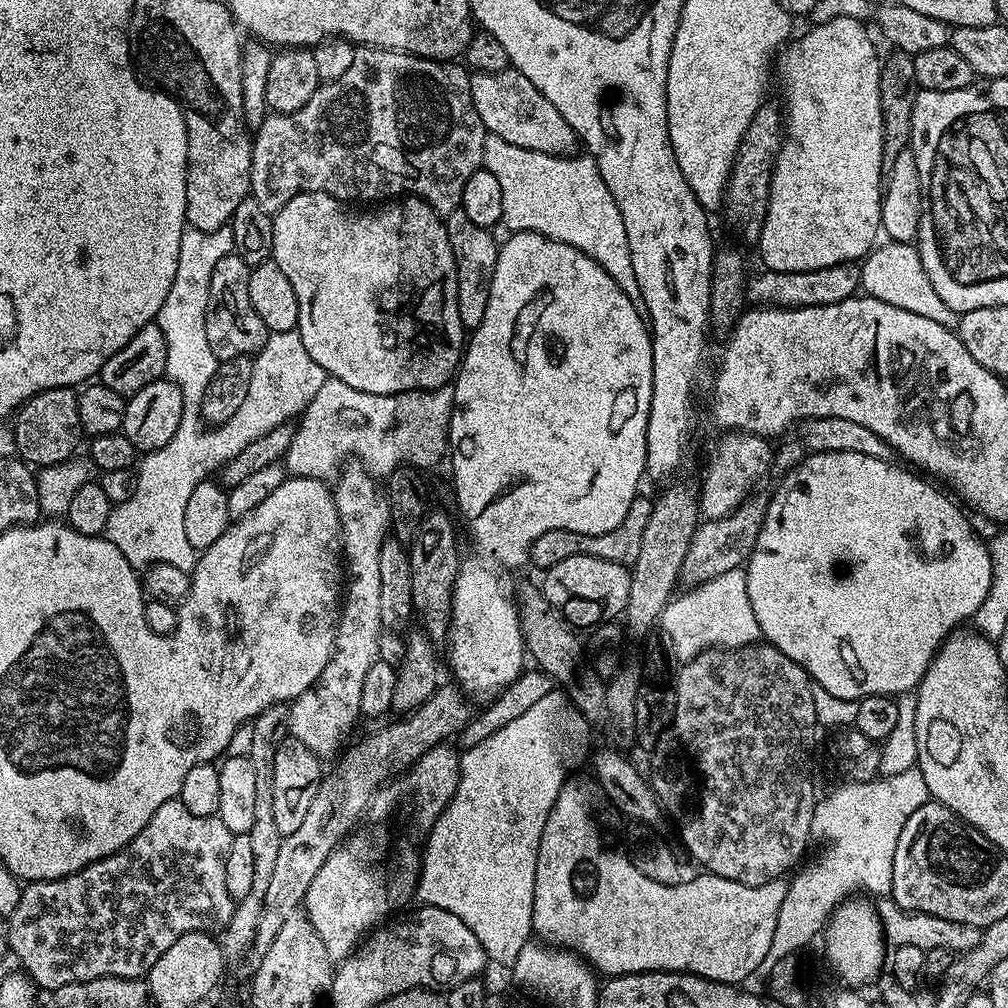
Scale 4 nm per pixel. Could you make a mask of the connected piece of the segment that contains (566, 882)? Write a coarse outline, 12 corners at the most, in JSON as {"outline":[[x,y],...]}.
{"outline":[[565,780],[533,933],[601,977],[743,985],[788,880],[646,878]]}

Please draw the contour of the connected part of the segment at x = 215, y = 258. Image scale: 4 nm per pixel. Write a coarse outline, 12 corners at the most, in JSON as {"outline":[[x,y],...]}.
{"outline":[[231,225],[187,227],[156,323],[167,379],[199,407],[220,361],[206,337],[210,278]]}

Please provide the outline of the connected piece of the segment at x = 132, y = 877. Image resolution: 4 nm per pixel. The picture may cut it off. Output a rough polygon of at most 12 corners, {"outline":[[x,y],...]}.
{"outline":[[178,798],[125,848],[21,891],[40,990],[147,977],[230,922],[219,816]]}

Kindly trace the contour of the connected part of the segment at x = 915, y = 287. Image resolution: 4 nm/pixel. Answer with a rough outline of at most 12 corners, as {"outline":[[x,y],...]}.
{"outline":[[912,244],[873,247],[861,289],[939,324],[952,312]]}

